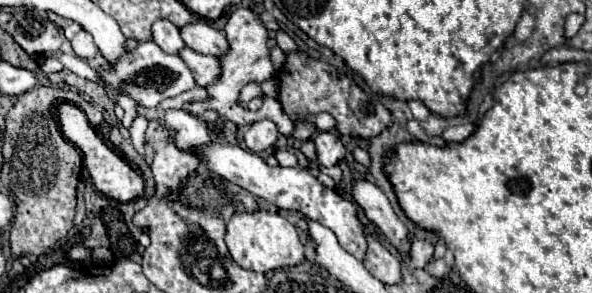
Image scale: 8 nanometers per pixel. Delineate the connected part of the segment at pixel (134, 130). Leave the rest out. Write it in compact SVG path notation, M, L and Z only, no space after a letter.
M137 116L133 120L133 126L129 128L129 132L131 132L133 146L135 146L135 150L141 156L145 156L145 130L147 130L147 118L145 116Z

